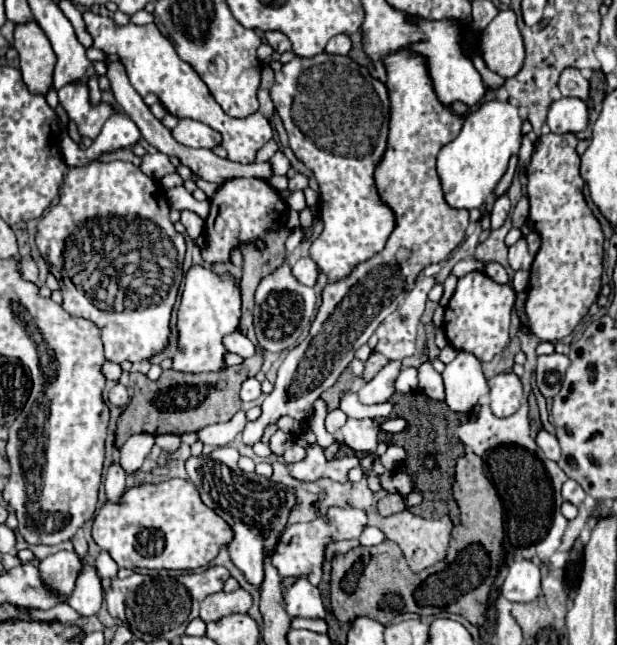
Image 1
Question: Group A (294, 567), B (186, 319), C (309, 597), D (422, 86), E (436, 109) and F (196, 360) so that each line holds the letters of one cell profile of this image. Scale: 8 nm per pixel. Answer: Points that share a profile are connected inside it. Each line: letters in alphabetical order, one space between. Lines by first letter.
A
B F
C
D E

